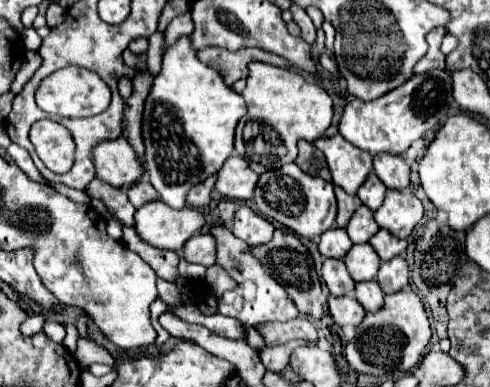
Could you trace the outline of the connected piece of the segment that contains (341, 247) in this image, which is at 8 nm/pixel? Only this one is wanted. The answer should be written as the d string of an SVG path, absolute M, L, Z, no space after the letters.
M337 226L323 232L321 240L319 240L319 252L323 258L343 258L351 246L353 246L353 242L349 240L347 232Z

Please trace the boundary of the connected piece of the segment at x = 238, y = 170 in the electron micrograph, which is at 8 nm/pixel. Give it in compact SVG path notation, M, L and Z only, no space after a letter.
M231 156L227 158L225 166L217 172L217 192L233 198L233 200L251 200L253 198L253 190L257 186L259 176L249 168L249 164L239 158L239 156Z

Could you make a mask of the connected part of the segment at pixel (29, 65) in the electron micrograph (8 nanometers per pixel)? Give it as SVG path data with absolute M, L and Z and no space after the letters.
M27 52L27 54L25 54L23 66L21 66L21 70L17 72L15 82L13 82L13 86L11 86L11 90L13 90L15 94L17 94L17 92L25 86L25 82L37 72L37 68L41 66L41 62L43 62L43 58L39 56L39 52Z

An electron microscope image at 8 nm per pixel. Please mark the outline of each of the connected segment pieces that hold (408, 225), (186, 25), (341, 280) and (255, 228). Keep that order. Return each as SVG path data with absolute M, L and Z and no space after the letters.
M387 190L383 206L375 212L375 222L397 238L407 238L421 218L423 204L411 190Z
M191 12L179 14L177 18L171 20L171 24L165 30L165 48L169 48L175 40L179 40L181 36L189 36L193 32L193 20L191 20Z
M325 260L323 280L333 296L353 296L355 282L349 276L343 260Z
M245 204L235 214L233 234L243 242L247 242L249 246L259 246L269 242L273 238L273 230L275 226L269 220L265 220Z

